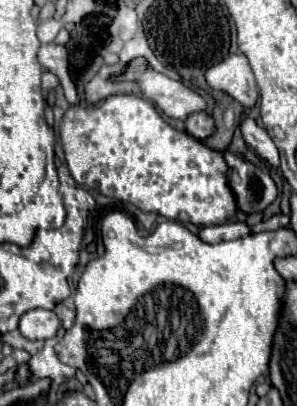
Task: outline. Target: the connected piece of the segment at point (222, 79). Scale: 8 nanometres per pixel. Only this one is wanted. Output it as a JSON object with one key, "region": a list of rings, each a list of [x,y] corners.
{"region":[[[243,53],[231,55],[221,63],[213,65],[205,73],[207,83],[215,91],[225,91],[245,107],[253,107],[257,101],[257,85],[253,71]]]}

